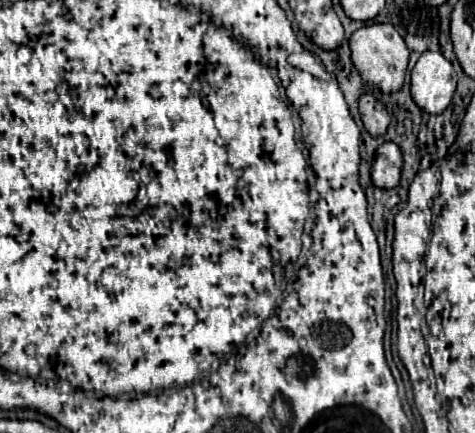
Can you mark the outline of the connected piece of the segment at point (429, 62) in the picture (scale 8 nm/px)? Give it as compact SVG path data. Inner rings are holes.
M424 51L412 69L412 97L428 113L442 113L454 97L456 73L440 51Z

